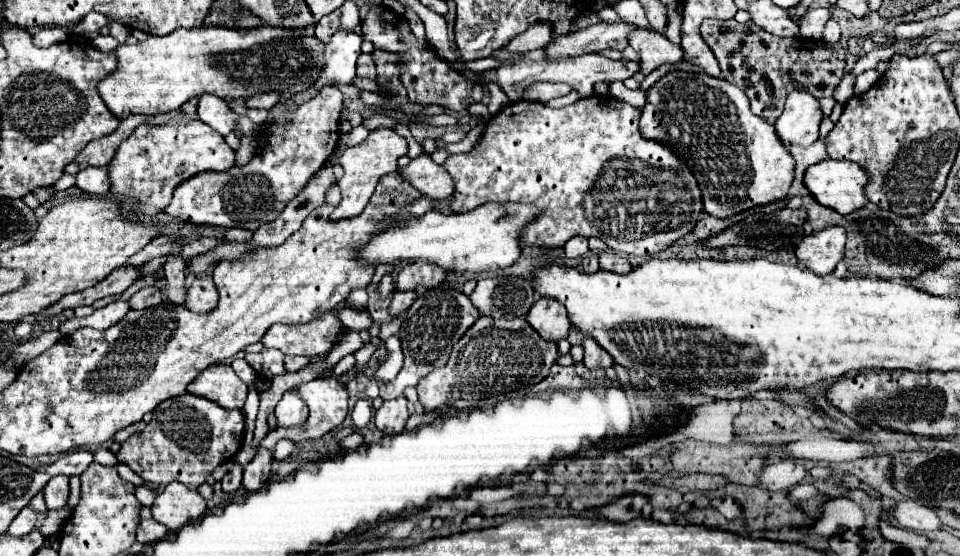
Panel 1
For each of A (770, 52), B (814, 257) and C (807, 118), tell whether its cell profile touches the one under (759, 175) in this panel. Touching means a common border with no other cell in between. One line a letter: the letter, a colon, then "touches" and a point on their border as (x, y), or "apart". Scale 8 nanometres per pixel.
A: touches (748, 100)
B: apart
C: touches (779, 138)

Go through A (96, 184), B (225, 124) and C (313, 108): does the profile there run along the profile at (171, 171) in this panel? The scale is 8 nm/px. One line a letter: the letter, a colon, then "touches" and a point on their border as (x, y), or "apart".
A: touches (110, 180)
B: touches (211, 127)
C: touches (190, 177)

